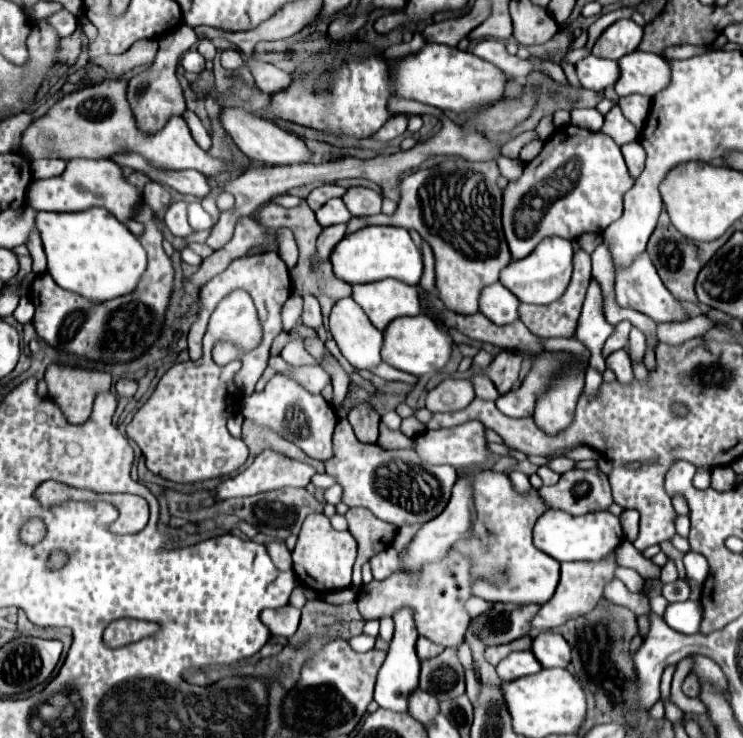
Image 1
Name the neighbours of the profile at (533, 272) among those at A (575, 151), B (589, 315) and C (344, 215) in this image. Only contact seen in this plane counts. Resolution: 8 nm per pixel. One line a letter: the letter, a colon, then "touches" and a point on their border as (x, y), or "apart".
A: touches (540, 242)
B: apart
C: apart

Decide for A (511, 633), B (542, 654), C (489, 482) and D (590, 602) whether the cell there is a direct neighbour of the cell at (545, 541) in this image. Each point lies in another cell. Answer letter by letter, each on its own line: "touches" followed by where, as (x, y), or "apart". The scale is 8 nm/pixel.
A: apart
B: apart
C: touches (535, 545)
D: touches (587, 561)

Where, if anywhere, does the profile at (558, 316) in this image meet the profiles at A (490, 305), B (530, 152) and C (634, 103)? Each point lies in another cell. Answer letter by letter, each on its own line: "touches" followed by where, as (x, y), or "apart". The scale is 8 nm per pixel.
A: touches (518, 312)
B: apart
C: apart

